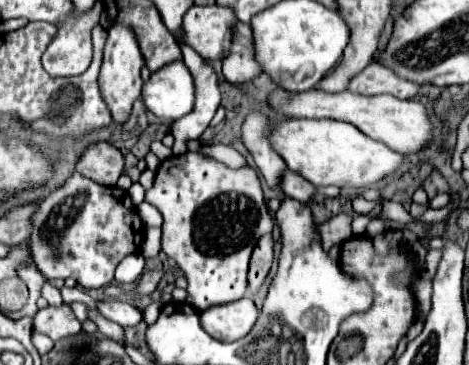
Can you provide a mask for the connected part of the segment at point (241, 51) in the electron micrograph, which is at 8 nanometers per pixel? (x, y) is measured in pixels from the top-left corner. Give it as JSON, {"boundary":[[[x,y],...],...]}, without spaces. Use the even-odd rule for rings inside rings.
{"boundary":[[[239,23],[233,31],[229,55],[223,59],[223,75],[229,83],[245,83],[261,75],[259,63],[253,59],[253,35],[247,23]]]}

